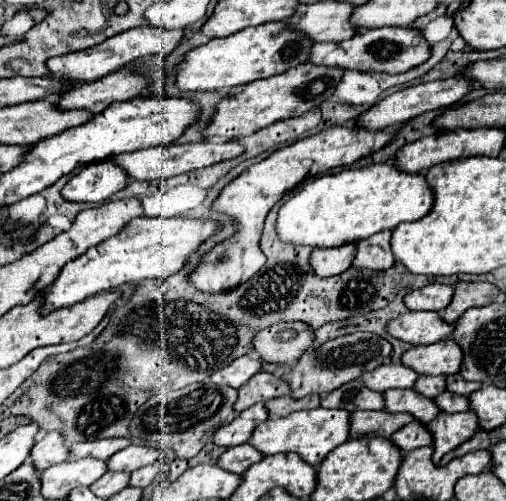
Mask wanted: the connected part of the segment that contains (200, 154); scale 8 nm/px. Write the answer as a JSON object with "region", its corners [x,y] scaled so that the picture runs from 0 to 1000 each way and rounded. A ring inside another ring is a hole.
{"region":[[[389,281],[389,285],[362,285],[362,289],[330,289],[330,293],[298,293],[283,301],[263,301],[251,309],[231,309],[227,325],[239,329],[259,357],[271,361],[298,361],[298,357],[334,357],[358,345],[374,345],[385,337],[401,337],[460,313],[480,309],[480,289],[472,281],[445,281],[445,285],[417,285],[417,281]]]}

